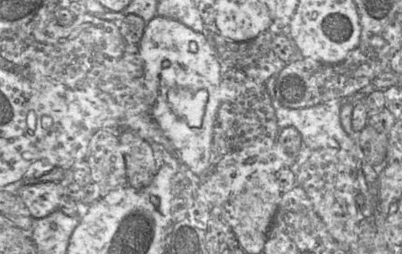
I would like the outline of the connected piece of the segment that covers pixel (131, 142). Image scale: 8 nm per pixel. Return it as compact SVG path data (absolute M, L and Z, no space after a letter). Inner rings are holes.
M123 132L119 140L123 146L128 185L137 190L147 187L157 173L150 144L134 132Z

